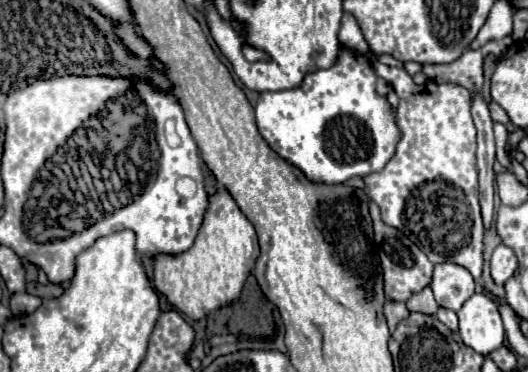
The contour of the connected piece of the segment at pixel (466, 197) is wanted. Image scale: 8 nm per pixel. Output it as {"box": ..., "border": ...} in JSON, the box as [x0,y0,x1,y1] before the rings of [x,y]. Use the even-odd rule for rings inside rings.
{"box":[364,63,484,281],"border":[[[376,63],[374,69],[376,69],[376,75],[384,77],[384,79],[394,87],[394,91],[396,91],[398,97],[400,97],[400,103],[398,103],[398,127],[400,127],[400,131],[402,131],[402,141],[398,143],[396,155],[388,161],[388,165],[386,165],[380,173],[374,173],[374,175],[364,177],[364,181],[366,181],[366,185],[368,185],[368,197],[380,207],[384,223],[388,223],[388,225],[400,229],[404,235],[408,235],[432,263],[444,263],[444,261],[450,261],[450,263],[462,265],[462,267],[466,267],[466,269],[472,273],[472,277],[478,281],[480,275],[482,275],[482,265],[484,265],[484,259],[482,259],[482,249],[484,249],[484,245],[482,245],[484,223],[482,223],[480,203],[478,203],[476,127],[474,127],[474,121],[472,121],[472,115],[470,115],[470,91],[468,91],[466,87],[462,87],[462,85],[456,85],[456,83],[436,83],[436,81],[426,81],[424,85],[416,85],[416,83],[412,81],[412,77],[410,77],[404,69],[400,69],[400,67],[388,67],[388,65]]]}

